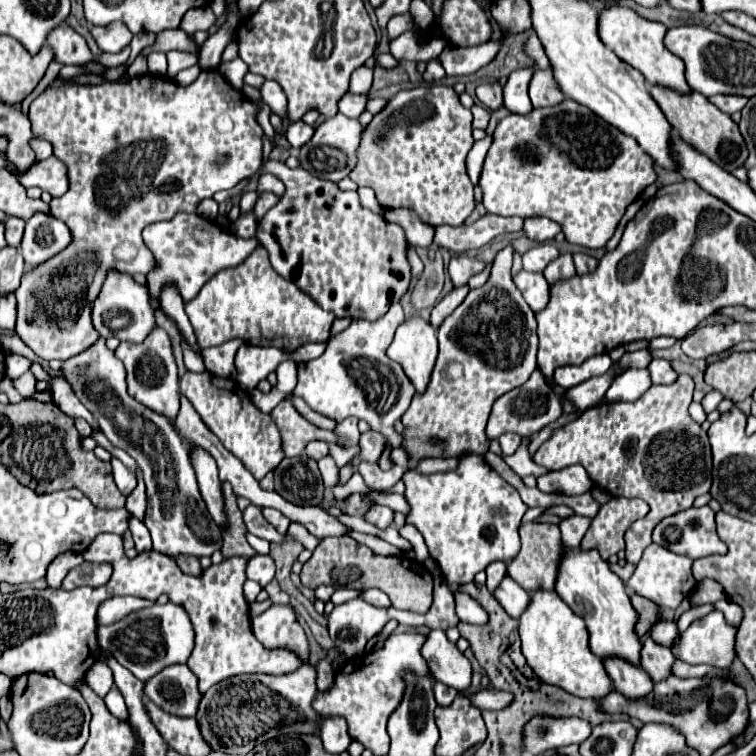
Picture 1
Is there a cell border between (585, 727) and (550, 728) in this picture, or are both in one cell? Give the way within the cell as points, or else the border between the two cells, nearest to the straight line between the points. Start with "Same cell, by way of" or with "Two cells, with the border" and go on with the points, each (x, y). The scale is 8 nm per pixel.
Same cell, by way of (567, 727)

